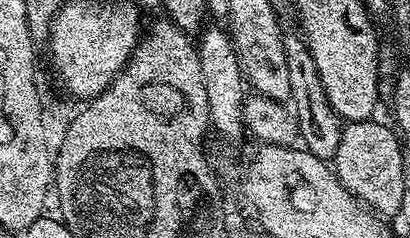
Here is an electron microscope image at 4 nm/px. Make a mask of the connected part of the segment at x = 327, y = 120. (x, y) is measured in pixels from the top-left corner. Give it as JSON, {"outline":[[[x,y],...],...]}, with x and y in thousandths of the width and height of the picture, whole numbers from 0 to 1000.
{"outline":[[[690,134],[690,214],[700,231],[700,336],[710,345],[705,403],[732,605],[759,651],[800,681],[827,634],[827,584],[837,538],[832,487],[807,450],[798,382],[788,382],[788,349],[778,332],[778,282],[768,282],[768,248],[759,248],[759,214],[746,197],[744,164],[732,134]]]}

